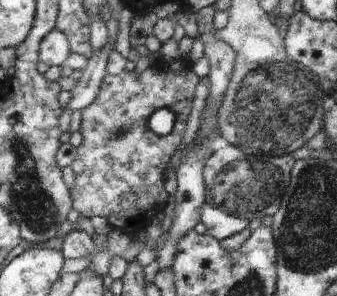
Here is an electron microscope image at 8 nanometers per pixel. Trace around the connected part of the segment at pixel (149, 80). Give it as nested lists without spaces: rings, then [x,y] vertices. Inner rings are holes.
[[[185,59],[168,62],[161,60],[153,64],[140,76],[134,72],[124,71],[119,75],[106,75],[98,100],[82,111],[84,144],[78,147],[77,158],[72,163],[76,173],[76,182],[71,193],[75,199],[75,208],[83,216],[105,216],[113,228],[126,231],[131,236],[152,226],[158,216],[168,206],[170,193],[165,185],[165,172],[174,158],[174,154],[182,148],[186,140],[188,122],[194,110],[196,88],[202,82],[201,77],[192,70],[192,64]],[[171,108],[176,113],[176,130],[169,135],[160,136],[150,126],[150,119],[156,110]]]

